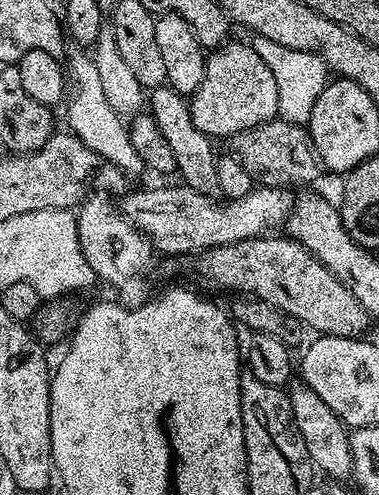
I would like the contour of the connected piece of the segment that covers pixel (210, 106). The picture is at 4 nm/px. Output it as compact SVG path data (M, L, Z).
M226 42L220 48L212 49L205 61L203 82L189 100L191 122L195 122L195 126L199 126L199 130L203 130L203 134L207 134L210 138L218 138L217 136L232 138L243 130L251 130L255 126L266 124L268 120L278 119L278 106L279 89L275 86L275 78L271 78L271 70L267 70L267 62L259 58L259 54L249 42L245 44Z

